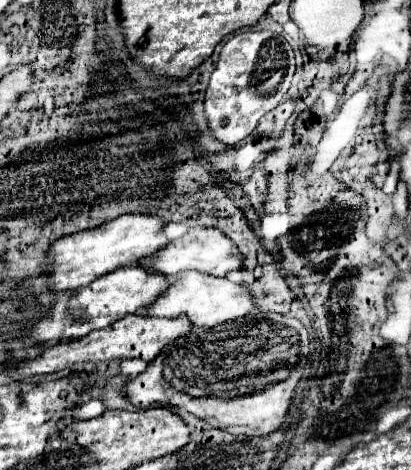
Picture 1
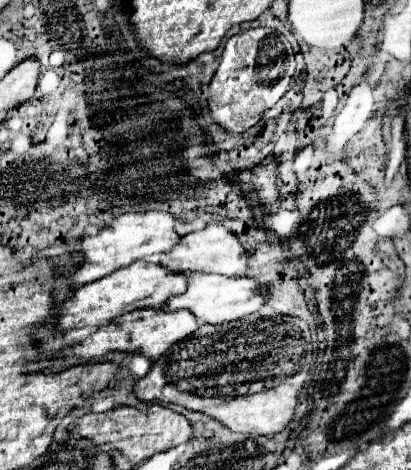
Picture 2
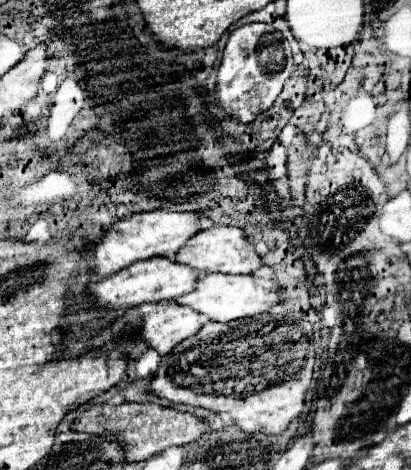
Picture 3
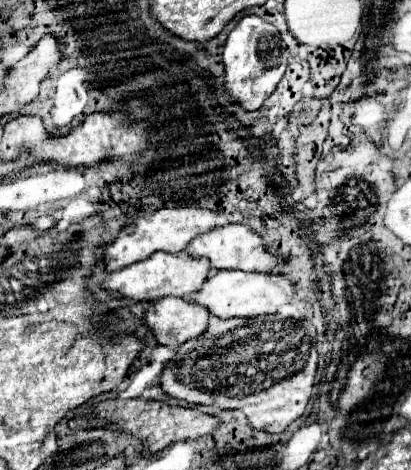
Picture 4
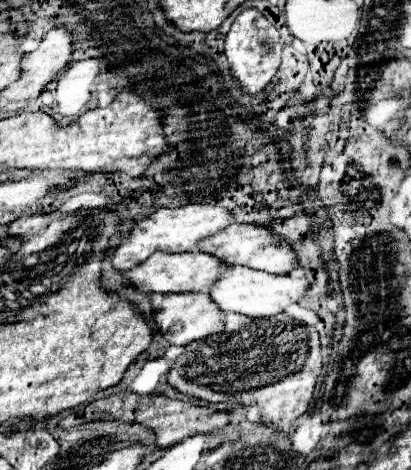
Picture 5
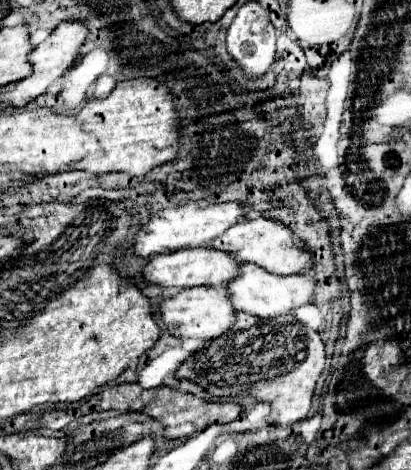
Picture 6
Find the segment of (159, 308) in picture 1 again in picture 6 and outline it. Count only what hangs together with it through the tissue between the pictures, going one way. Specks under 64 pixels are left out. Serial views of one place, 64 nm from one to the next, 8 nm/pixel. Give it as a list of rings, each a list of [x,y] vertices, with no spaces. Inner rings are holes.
[[[244,264],[242,274],[232,282],[228,282],[228,292],[232,294],[232,304],[236,310],[254,314],[258,318],[278,318],[278,316],[292,314],[302,304],[308,304],[316,292],[316,286],[318,280],[312,274],[276,276],[256,264]]]

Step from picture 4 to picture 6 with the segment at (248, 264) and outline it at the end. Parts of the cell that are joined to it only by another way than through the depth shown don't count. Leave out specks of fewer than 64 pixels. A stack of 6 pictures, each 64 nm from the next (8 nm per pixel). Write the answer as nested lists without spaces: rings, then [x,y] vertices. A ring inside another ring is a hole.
[[[256,218],[256,220],[244,220],[242,224],[234,224],[232,228],[228,228],[228,232],[218,236],[212,242],[212,246],[236,254],[240,262],[252,262],[280,276],[302,274],[304,270],[312,270],[314,266],[312,254],[304,246],[294,244],[294,232],[288,226],[284,226],[280,220],[272,220],[272,218]]]

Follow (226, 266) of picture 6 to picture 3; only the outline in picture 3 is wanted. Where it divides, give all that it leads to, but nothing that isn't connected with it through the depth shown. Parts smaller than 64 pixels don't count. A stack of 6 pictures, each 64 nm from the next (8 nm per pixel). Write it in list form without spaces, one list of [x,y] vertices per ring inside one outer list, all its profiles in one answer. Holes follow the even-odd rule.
[[[154,256],[148,260],[140,260],[112,276],[98,278],[96,282],[88,284],[88,292],[96,300],[96,306],[102,308],[124,308],[124,306],[138,306],[142,302],[160,302],[160,300],[176,300],[196,286],[198,272],[188,268],[188,264],[180,264],[176,260]]]

